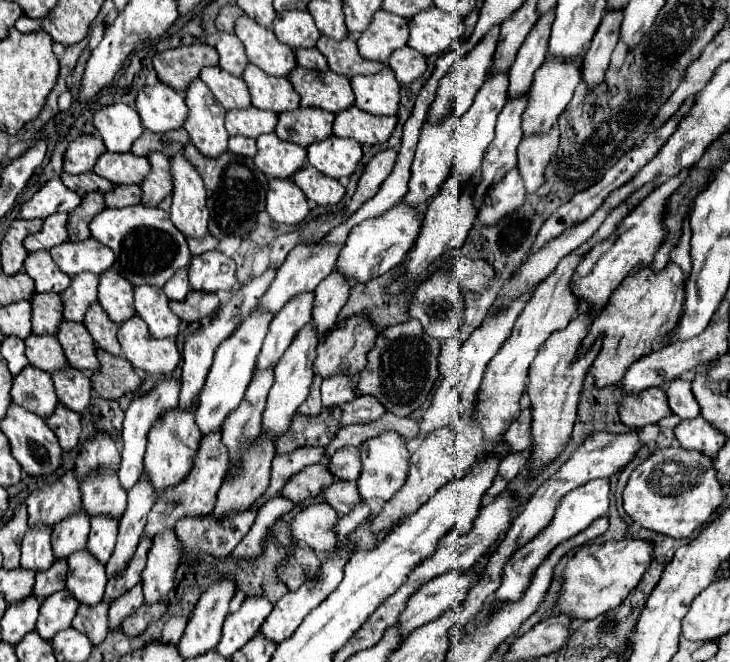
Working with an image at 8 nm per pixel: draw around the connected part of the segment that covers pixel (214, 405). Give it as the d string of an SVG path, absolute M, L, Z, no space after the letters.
M258 306L238 324L238 328L232 332L232 336L228 336L224 340L224 344L220 344L216 348L214 364L212 364L206 384L198 396L198 408L196 408L196 424L200 426L202 434L220 430L228 412L232 412L236 408L236 404L240 404L240 400L244 398L244 392L254 374L256 356L260 354L262 340L268 332L268 324L272 322L272 318L274 316L270 312L260 312L260 306Z

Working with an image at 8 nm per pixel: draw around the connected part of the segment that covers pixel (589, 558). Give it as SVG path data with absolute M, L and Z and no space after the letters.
M618 540L604 544L590 544L580 548L562 572L562 590L558 594L558 614L568 620L592 620L620 604L624 596L642 580L652 560L652 546L646 540Z

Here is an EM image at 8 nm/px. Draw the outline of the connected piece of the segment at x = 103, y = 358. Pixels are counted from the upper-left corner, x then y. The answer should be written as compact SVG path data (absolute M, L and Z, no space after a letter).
M96 348L96 356L100 360L100 368L92 374L92 388L108 400L118 400L126 392L138 392L140 374L132 368L132 364L122 358Z

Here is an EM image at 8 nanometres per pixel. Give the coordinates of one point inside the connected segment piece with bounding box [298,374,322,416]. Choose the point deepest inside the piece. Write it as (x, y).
(312, 405)

